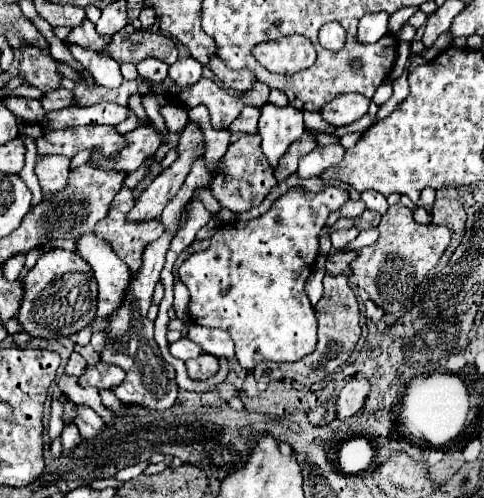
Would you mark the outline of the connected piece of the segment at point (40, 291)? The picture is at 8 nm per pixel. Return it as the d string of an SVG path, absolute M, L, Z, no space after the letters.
M53 248L39 256L35 268L21 282L25 288L19 308L19 326L35 338L63 338L93 322L97 310L97 284L91 266L77 254Z

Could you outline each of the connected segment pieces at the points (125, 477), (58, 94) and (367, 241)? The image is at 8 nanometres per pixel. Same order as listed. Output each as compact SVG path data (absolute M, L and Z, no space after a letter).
M141 461L133 466L123 468L117 472L115 477L122 482L134 479L146 469L149 463L149 461Z
M59 88L59 90L53 90L53 92L49 92L49 94L41 100L45 112L61 110L61 108L73 106L73 102L75 102L75 96L73 96L73 90L71 90L71 88Z
M371 228L371 230L363 230L351 244L349 244L349 248L351 250L361 250L361 248L365 248L365 246L371 246L371 242L375 242L379 238L379 230L377 228Z

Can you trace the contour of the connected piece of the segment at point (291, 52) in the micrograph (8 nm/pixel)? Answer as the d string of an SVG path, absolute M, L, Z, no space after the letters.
M285 36L259 44L253 55L270 72L279 74L294 74L315 62L315 48L305 36Z

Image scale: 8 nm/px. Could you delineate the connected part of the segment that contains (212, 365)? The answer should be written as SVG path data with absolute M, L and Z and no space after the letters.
M201 354L195 360L187 360L185 366L187 366L187 372L189 372L191 380L209 380L211 376L217 374L219 360L211 354Z

